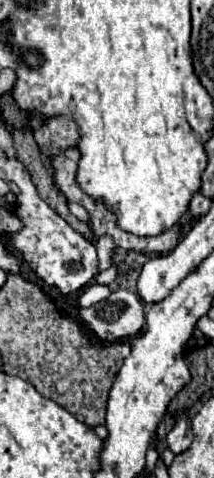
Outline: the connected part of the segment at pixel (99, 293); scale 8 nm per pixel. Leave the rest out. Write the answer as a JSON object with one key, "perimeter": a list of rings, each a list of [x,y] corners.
{"perimeter":[[[93,285],[93,287],[89,287],[89,289],[79,297],[79,305],[81,305],[81,307],[91,307],[91,305],[107,299],[109,293],[111,293],[109,287],[105,287],[105,285]]]}

